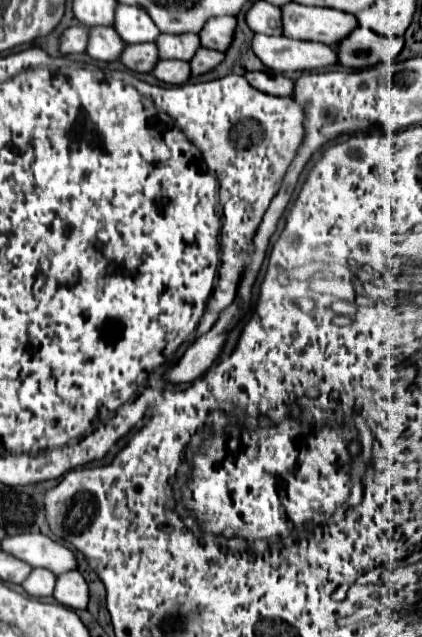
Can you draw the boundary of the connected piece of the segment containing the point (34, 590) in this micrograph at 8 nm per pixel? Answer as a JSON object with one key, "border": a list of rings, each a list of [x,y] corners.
{"border":[[[34,569],[32,575],[22,583],[22,587],[32,597],[50,597],[56,587],[56,575],[48,569]]]}

